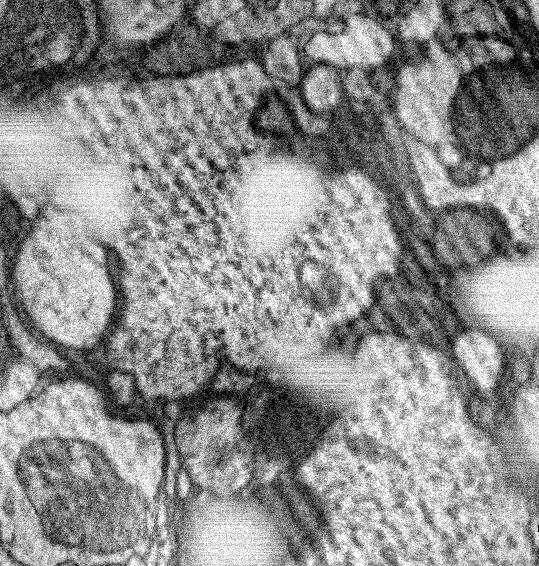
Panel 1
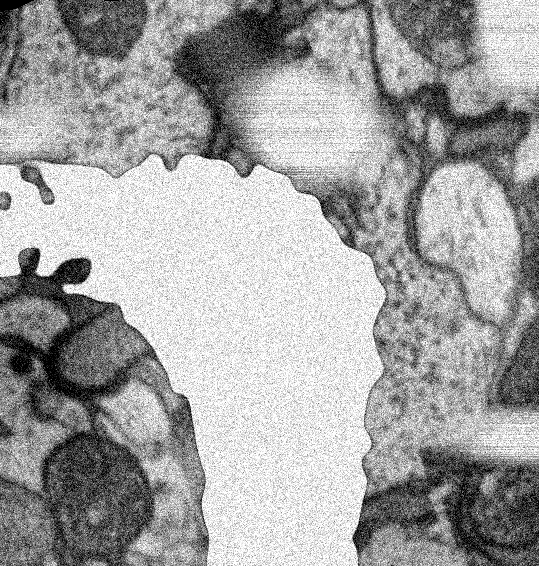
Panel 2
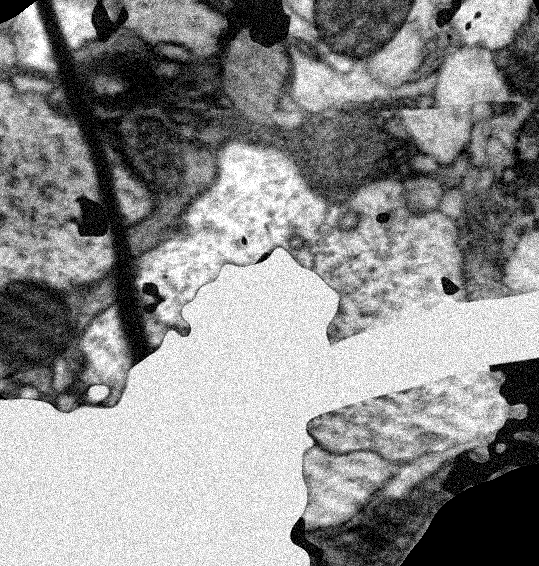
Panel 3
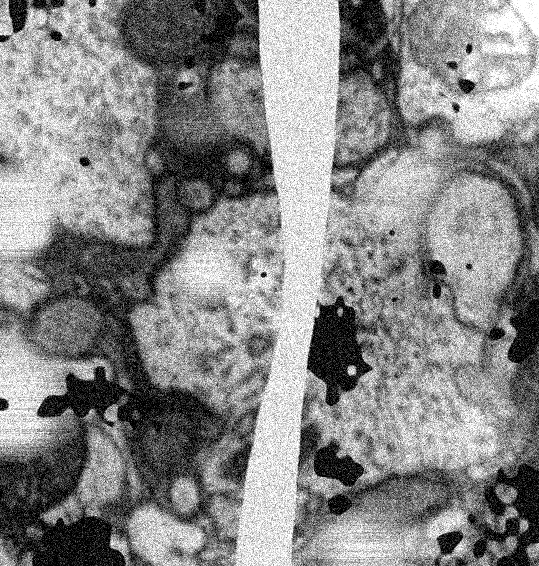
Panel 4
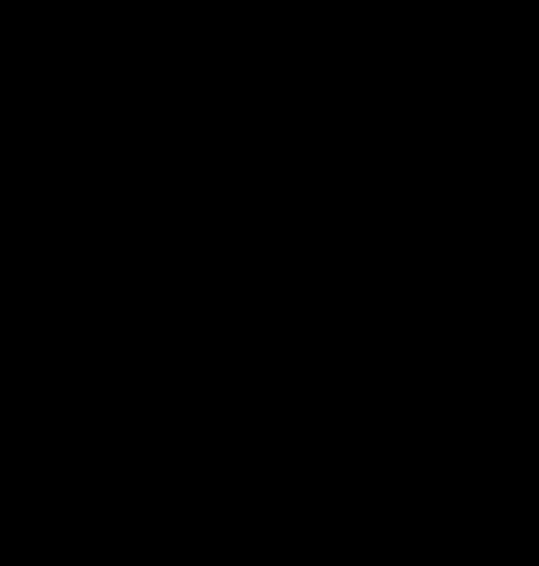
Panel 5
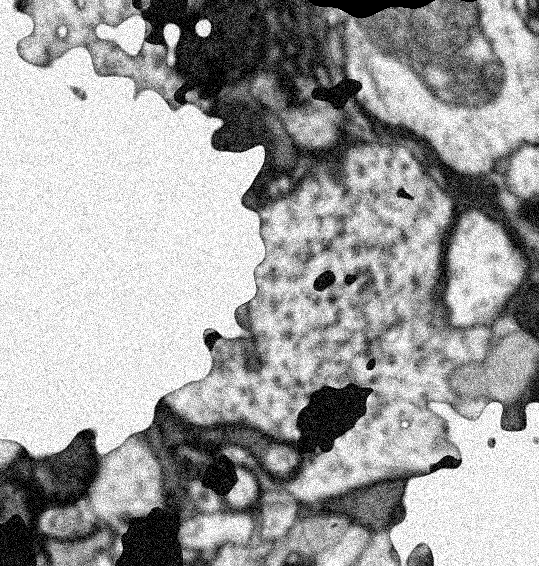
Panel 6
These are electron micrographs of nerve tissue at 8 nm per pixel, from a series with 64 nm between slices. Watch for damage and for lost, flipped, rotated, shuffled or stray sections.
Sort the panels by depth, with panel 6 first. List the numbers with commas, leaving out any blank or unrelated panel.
6, 1, 4, 3, 2

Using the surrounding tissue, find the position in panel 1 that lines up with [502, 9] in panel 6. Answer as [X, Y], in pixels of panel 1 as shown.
[13, 530]

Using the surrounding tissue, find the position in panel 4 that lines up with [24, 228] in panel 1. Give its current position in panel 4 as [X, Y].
[503, 297]

